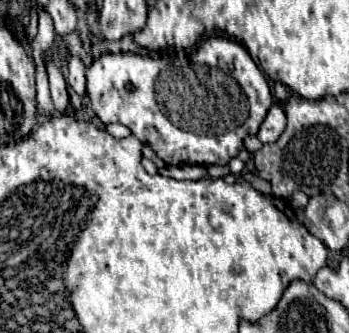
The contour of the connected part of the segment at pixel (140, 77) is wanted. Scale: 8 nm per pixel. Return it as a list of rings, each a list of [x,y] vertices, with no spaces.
[[[226,37],[204,39],[190,57],[190,67],[198,79],[194,85],[160,85],[160,59],[134,53],[100,55],[86,71],[92,109],[104,125],[126,125],[134,137],[148,143],[166,165],[228,165],[228,161],[244,149],[244,137],[258,133],[272,105],[268,81],[248,55],[246,47]]]

